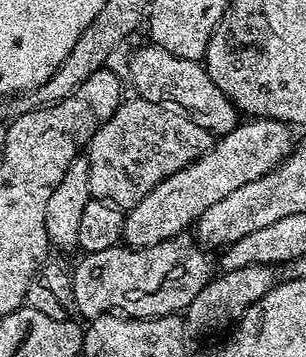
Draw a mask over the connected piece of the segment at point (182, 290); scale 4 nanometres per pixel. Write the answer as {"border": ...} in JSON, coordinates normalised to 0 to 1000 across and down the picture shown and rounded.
{"border":[[[608,655],[565,661],[480,695],[389,689],[278,709],[271,728],[235,751],[252,882],[304,891],[395,880],[487,891],[592,877],[693,776],[686,728],[673,720],[683,714],[614,664]]]}

